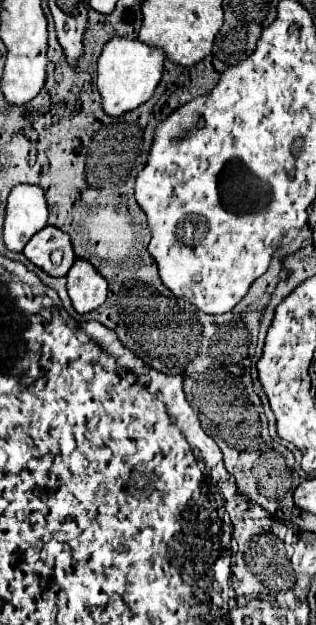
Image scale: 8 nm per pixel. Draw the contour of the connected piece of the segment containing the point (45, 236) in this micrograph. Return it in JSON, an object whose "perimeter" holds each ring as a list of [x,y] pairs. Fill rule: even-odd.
{"perimeter":[[[45,226],[43,230],[39,230],[37,236],[33,236],[27,242],[23,254],[27,256],[29,262],[33,262],[37,268],[47,272],[49,276],[65,276],[75,262],[75,254],[73,254],[69,236],[65,232],[53,228],[53,226]],[[51,250],[61,250],[63,252],[63,262],[59,266],[55,266],[49,260]]]}

